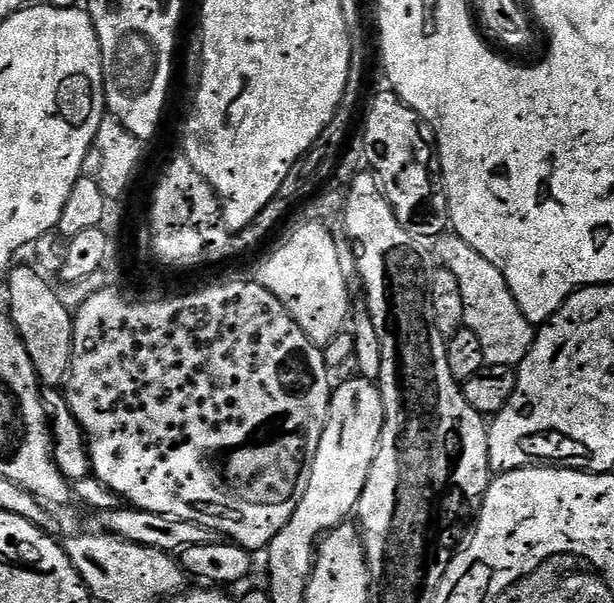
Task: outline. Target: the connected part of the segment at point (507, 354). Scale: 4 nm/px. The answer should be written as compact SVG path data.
M444 236L439 239L438 245L440 245L439 265L445 270L454 272L454 280L458 280L458 288L462 288L464 326L472 330L474 336L478 336L478 341L482 344L482 356L485 363L490 366L519 367L520 361L532 347L534 327L531 322L526 320L526 316L522 316L520 306L514 300L502 272L498 272L498 268L494 268L494 264L490 264L490 260L486 260L486 256L478 256L478 252L474 252L474 248L470 248L470 244L466 244L466 240L455 236Z

